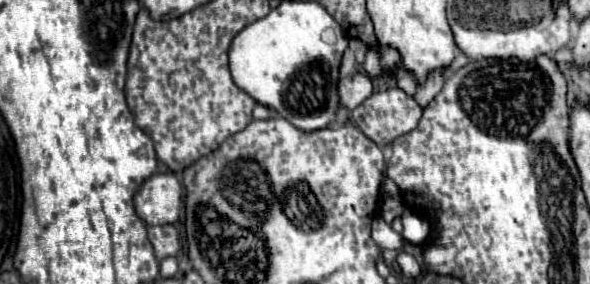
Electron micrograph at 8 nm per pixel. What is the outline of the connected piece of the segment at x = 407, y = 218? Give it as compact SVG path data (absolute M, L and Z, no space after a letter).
M410 210L404 212L402 216L402 224L404 224L404 232L402 236L412 242L412 244L422 244L428 238L428 222L424 218L418 218L416 214L412 214Z

